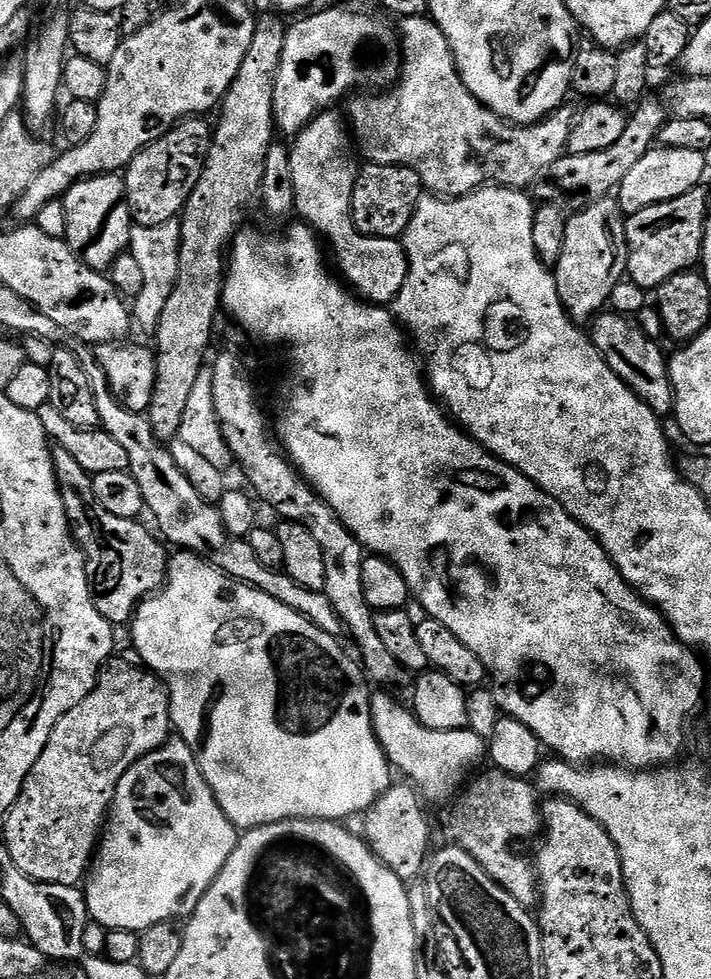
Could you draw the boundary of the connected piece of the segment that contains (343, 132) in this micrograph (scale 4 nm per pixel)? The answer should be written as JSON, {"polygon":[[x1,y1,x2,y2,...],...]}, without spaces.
{"polygon":[[325,110,291,141,290,171,294,173,296,199,294,212,326,241,334,264,336,259,338,272,340,267,343,283,368,303,388,306,395,301,408,277,408,255,399,239,363,236,354,226,352,195,358,171,358,152,342,116,341,120,336,110]]}

